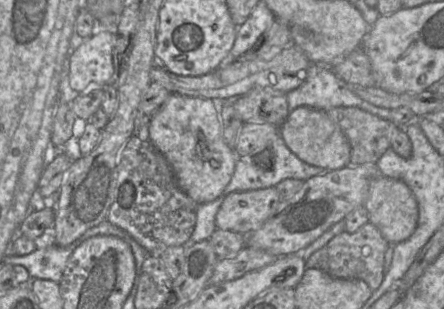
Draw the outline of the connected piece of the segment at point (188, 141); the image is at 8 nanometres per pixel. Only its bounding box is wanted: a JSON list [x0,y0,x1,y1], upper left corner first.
[149,93,238,204]

